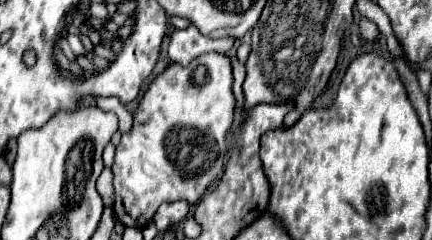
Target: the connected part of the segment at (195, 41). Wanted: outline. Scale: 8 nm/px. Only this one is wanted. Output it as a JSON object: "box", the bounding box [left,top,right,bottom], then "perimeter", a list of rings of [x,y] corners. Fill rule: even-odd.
{"box":[168,25,234,65],"perimeter":[[[188,25],[186,29],[178,29],[170,37],[170,47],[168,55],[174,63],[188,65],[194,57],[208,53],[208,51],[218,51],[218,53],[228,53],[230,47],[234,45],[234,37],[218,37],[212,39],[204,33],[198,31],[196,25]]]}

